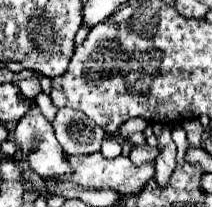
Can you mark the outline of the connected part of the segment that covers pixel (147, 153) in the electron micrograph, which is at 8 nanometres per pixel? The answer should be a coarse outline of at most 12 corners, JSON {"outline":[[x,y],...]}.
{"outline":[[132,146],[130,156],[134,164],[156,160],[156,148]]}

